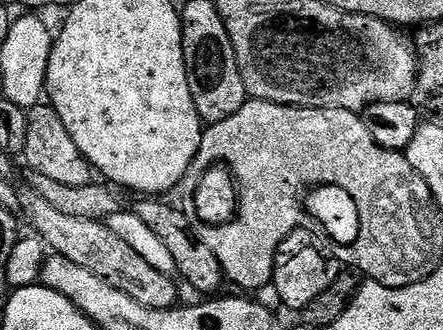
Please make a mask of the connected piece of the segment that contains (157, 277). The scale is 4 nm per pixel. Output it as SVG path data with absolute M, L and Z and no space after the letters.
M33 190L23 191L21 198L21 211L26 212L27 218L30 219L30 224L34 227L31 229L42 237L53 255L68 258L68 262L76 262L76 266L84 266L84 270L92 270L96 278L104 278L108 286L124 290L124 294L128 294L128 298L136 298L140 306L163 312L179 303L178 288L174 285L175 277L164 274L156 270L156 266L144 262L144 258L140 258L140 254L136 254L136 250L132 250L132 246L120 239L105 222L60 214L60 210L44 202L44 198L40 198Z

